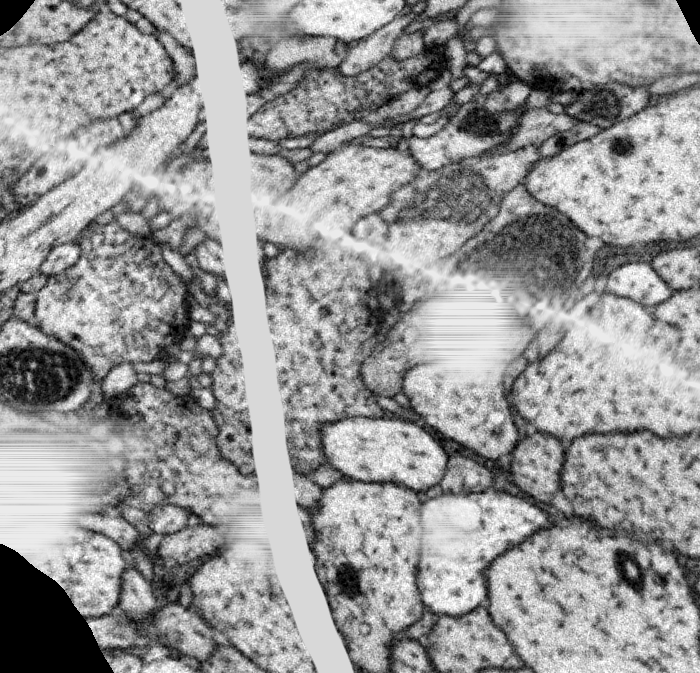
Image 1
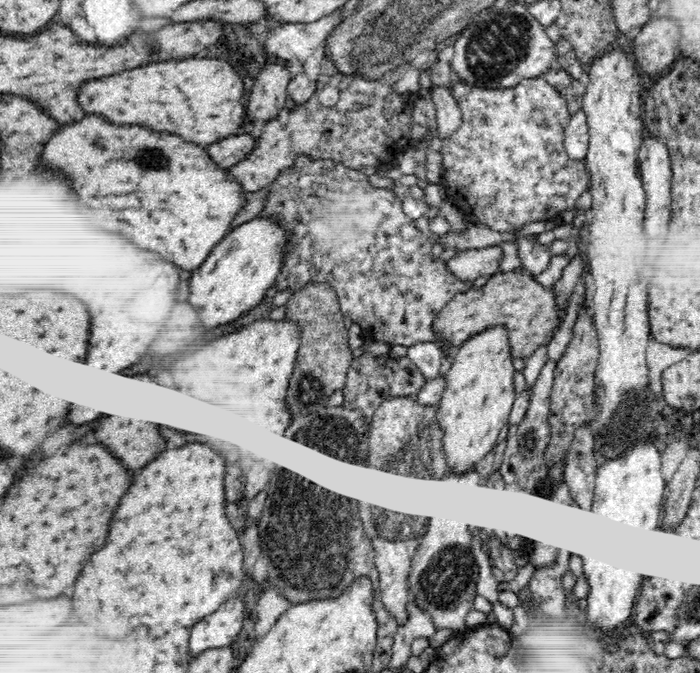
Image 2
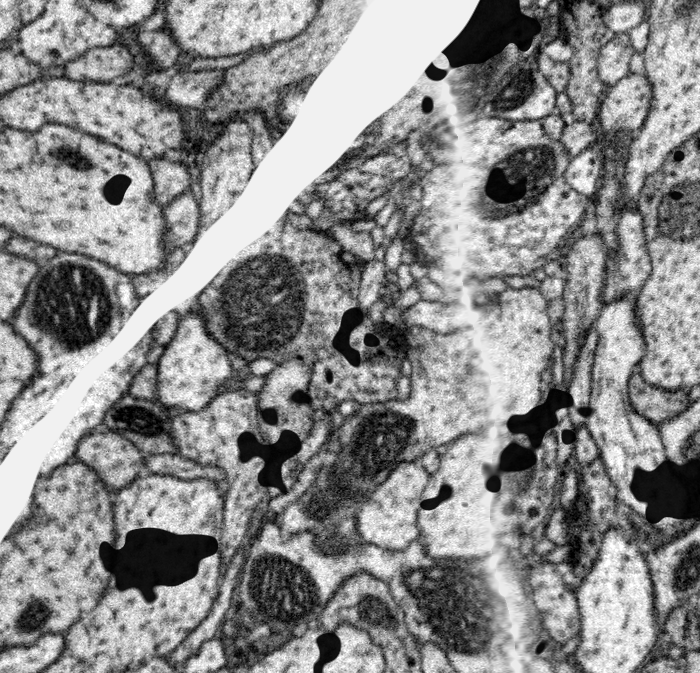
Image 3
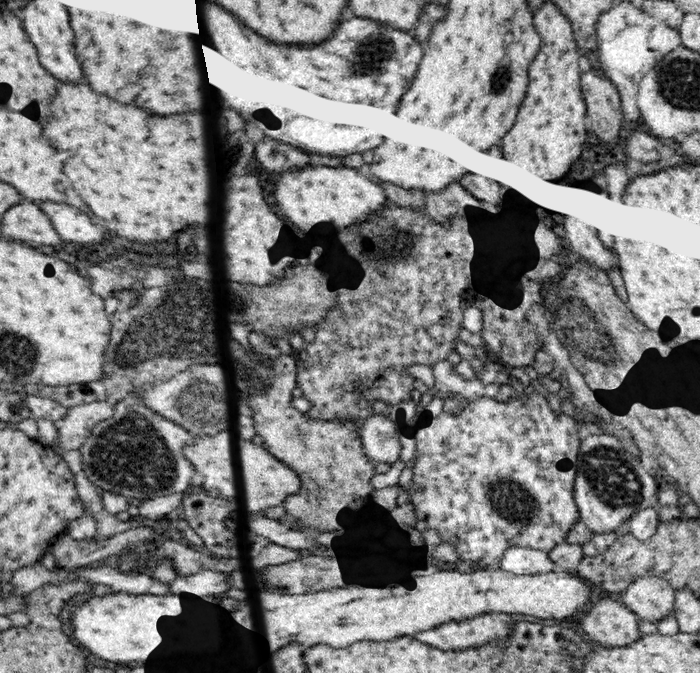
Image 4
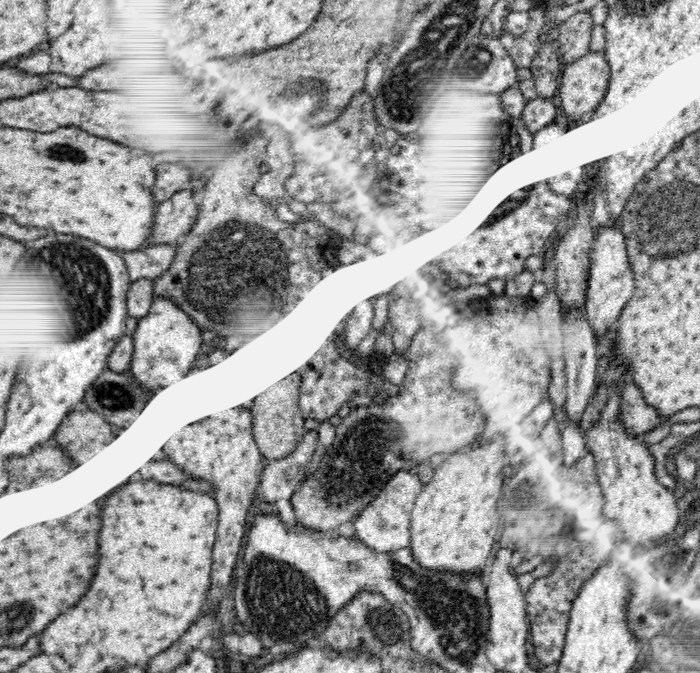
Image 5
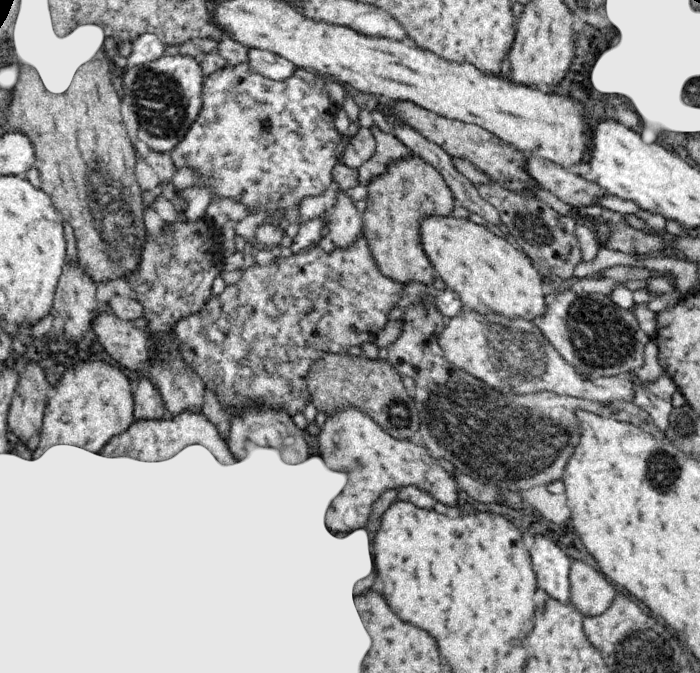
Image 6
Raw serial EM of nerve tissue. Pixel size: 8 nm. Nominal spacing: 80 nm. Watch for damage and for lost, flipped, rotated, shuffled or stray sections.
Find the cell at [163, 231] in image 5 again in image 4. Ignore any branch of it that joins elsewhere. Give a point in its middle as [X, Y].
[454, 200]

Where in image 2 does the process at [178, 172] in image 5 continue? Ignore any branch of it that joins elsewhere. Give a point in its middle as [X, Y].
[230, 151]

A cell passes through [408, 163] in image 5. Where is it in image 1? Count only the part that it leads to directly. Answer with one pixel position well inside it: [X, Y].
[120, 300]

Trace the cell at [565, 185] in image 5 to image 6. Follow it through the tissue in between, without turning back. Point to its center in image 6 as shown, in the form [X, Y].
[269, 65]

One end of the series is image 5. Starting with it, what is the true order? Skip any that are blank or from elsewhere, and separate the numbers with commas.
5, 3, 4, 6, 2, 1

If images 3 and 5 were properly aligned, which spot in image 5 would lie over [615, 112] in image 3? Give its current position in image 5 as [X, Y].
[581, 82]

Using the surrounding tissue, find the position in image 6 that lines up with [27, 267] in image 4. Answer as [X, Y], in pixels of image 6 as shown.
[615, 557]

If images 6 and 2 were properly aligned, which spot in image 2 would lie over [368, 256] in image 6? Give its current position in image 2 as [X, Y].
[436, 305]

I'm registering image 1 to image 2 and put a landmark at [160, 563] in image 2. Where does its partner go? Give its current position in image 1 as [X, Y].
[636, 373]

